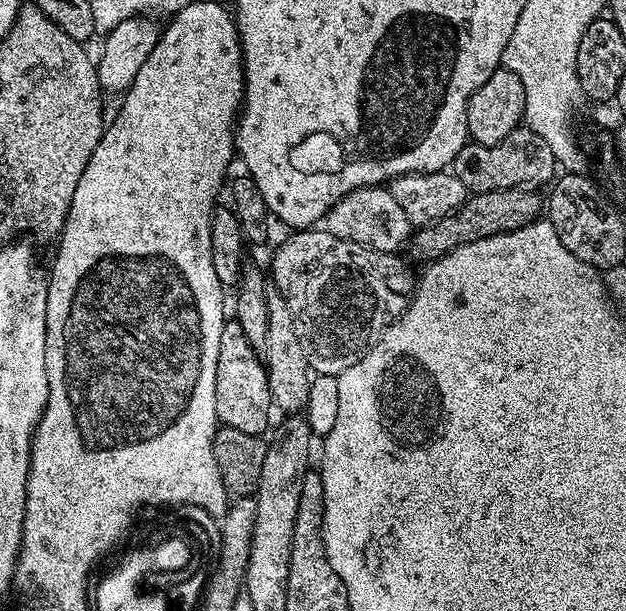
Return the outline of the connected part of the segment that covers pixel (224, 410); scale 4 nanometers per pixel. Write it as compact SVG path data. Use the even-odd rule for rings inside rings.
M235 319L225 320L218 342L216 367L216 413L219 422L244 433L263 436L269 430L270 409L272 411L273 407L265 364L248 341L242 325Z

